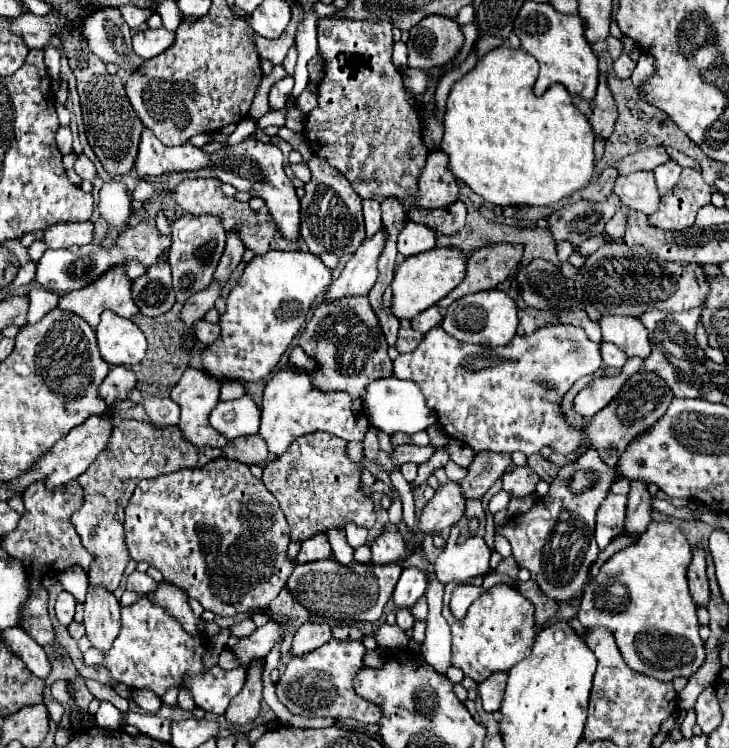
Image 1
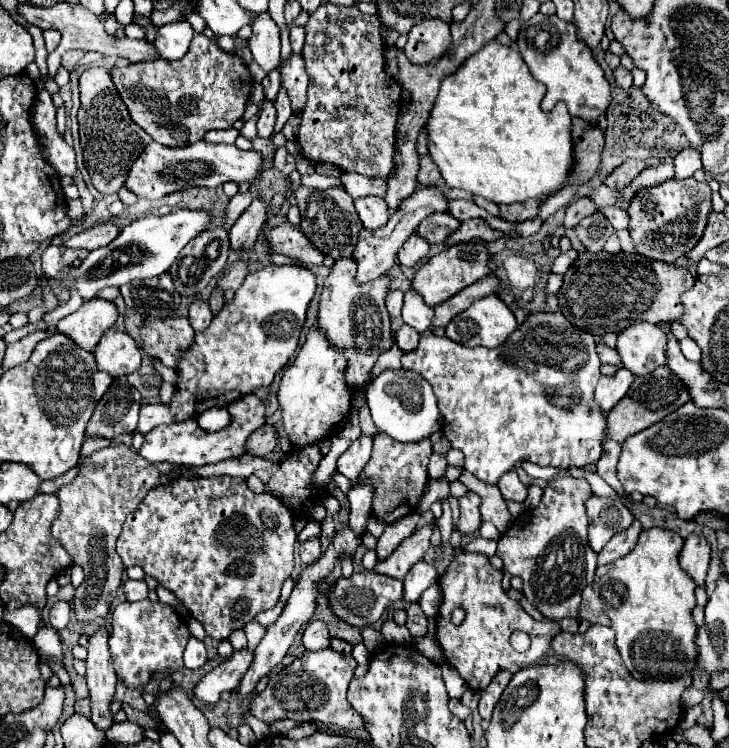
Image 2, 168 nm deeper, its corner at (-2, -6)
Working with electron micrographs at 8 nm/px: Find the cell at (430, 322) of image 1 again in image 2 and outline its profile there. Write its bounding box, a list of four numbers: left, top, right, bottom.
[402,290,434,332]

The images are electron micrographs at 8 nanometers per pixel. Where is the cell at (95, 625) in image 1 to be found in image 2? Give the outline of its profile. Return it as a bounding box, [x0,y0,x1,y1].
[86,628,118,732]

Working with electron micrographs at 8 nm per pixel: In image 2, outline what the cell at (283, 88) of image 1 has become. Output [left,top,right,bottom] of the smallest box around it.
[258,100,276,138]

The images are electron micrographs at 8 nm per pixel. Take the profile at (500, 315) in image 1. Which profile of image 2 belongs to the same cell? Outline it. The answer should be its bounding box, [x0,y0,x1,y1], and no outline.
[446,294,518,348]

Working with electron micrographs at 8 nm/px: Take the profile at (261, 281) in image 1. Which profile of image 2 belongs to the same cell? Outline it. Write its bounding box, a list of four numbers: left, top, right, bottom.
[138,266,316,432]

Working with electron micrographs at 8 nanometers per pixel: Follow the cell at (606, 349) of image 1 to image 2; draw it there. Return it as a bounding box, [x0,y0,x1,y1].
[596,342,620,366]

